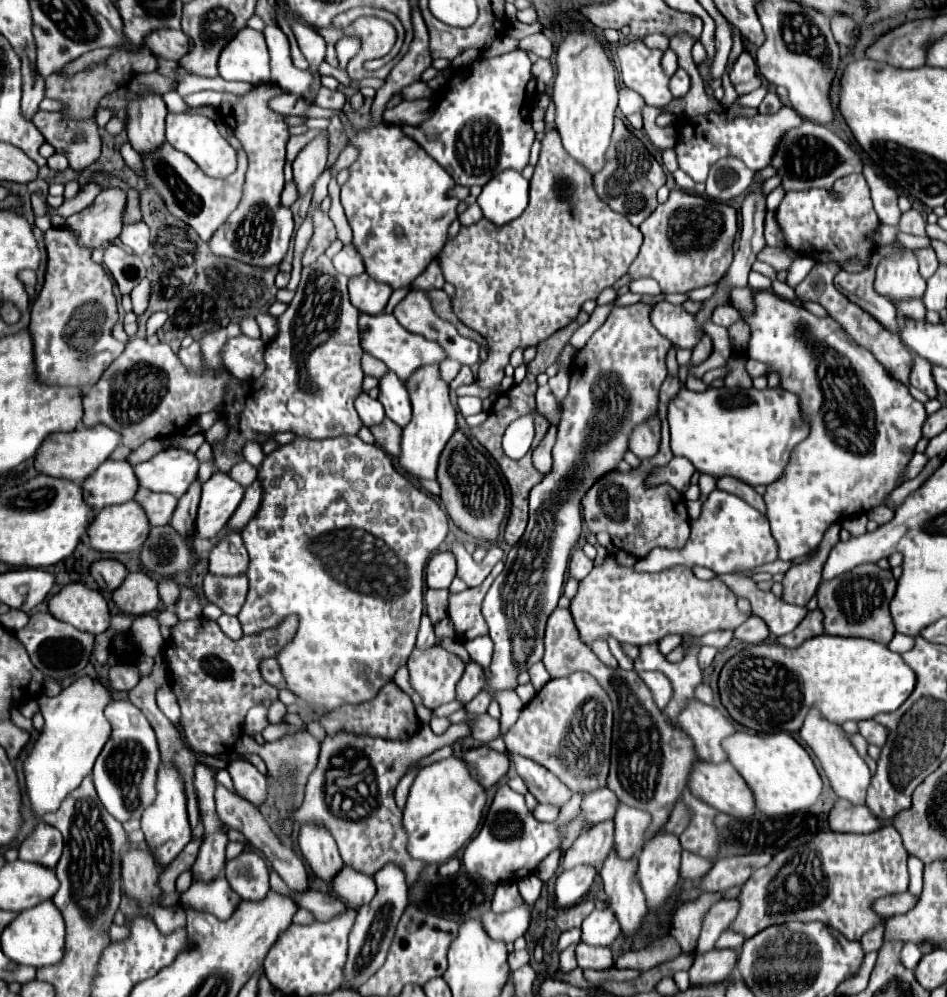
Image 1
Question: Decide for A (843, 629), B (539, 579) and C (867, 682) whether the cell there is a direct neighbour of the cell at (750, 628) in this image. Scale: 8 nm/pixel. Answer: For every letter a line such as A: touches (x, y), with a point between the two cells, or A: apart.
A: apart
B: apart
C: touches (755, 643)

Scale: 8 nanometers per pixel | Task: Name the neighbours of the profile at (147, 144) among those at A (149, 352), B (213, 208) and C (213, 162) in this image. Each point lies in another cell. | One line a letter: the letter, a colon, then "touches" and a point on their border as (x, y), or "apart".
A: apart
B: touches (154, 150)
C: touches (164, 127)

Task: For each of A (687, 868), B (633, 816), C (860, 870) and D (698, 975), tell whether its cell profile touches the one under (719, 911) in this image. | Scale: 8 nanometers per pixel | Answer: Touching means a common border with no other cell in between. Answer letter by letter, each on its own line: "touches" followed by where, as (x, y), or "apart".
A: apart
B: apart
C: touches (737, 913)
D: touches (704, 952)

